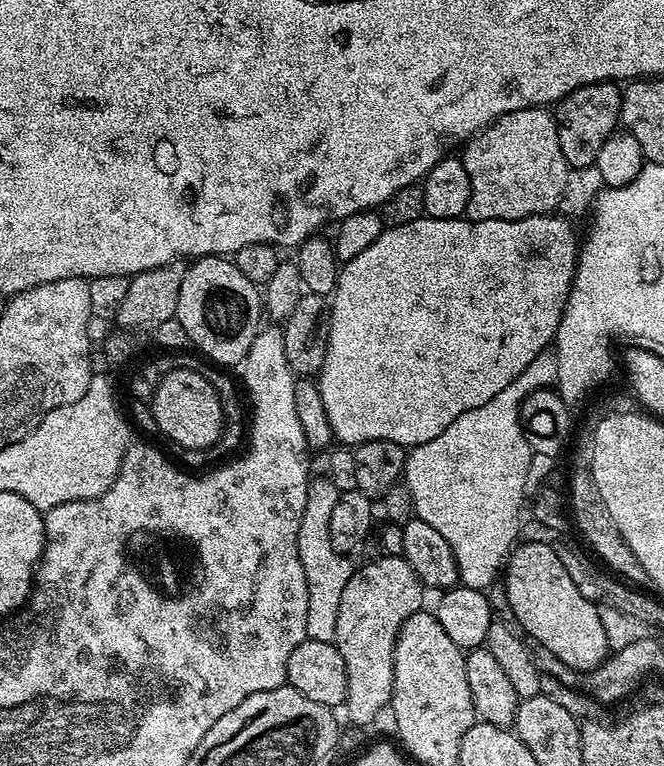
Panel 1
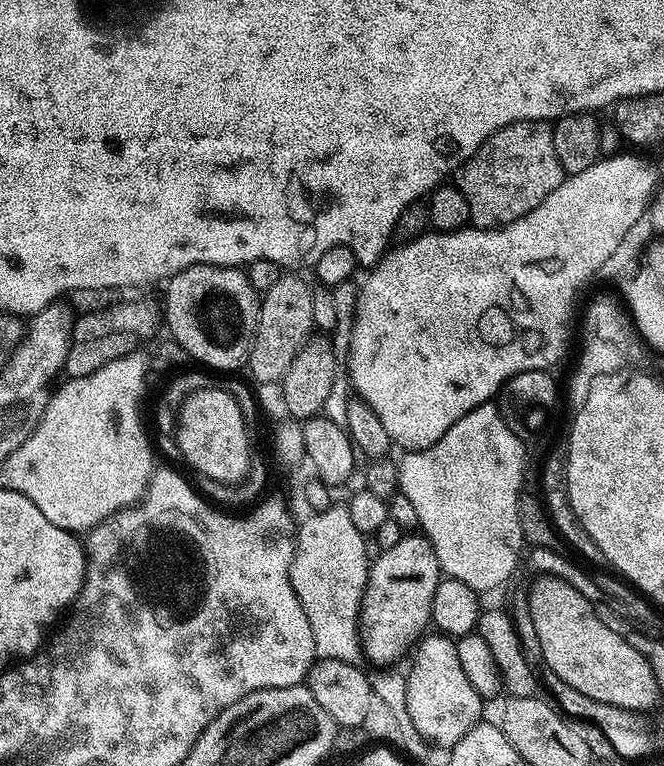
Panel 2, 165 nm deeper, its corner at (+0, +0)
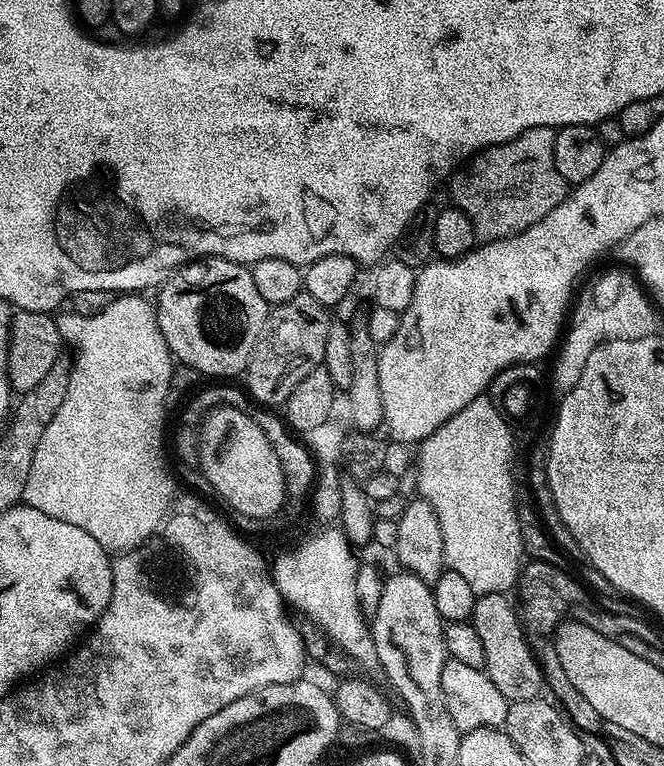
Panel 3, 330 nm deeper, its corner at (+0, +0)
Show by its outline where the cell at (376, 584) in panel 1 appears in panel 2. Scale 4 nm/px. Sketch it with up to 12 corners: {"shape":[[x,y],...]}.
{"shape":[[423,534],[371,561],[360,646],[396,666],[425,635],[442,573]]}

